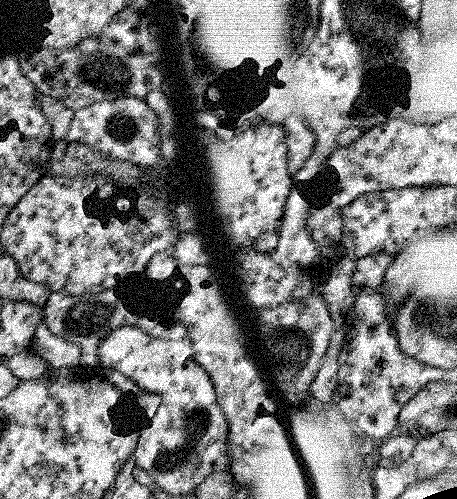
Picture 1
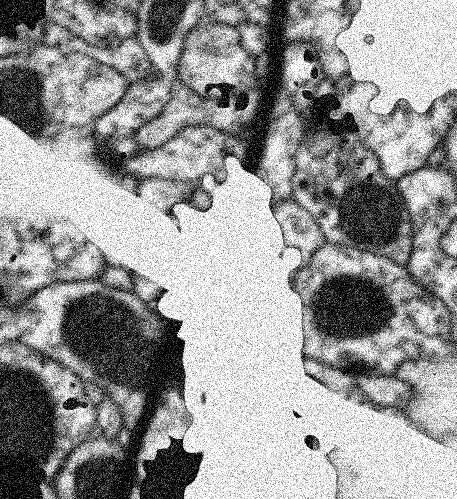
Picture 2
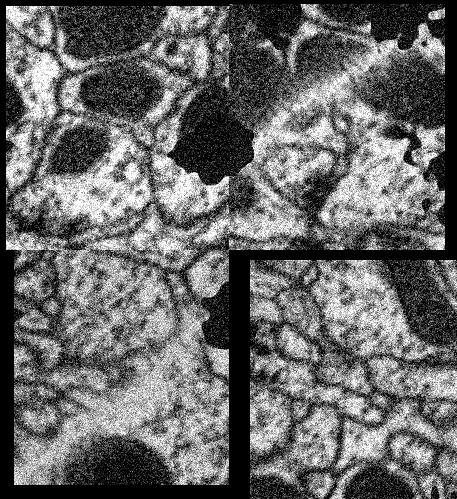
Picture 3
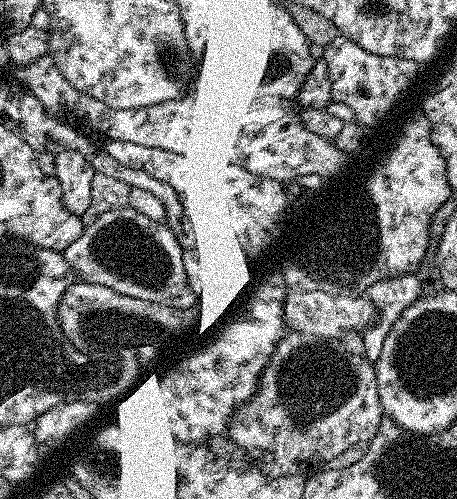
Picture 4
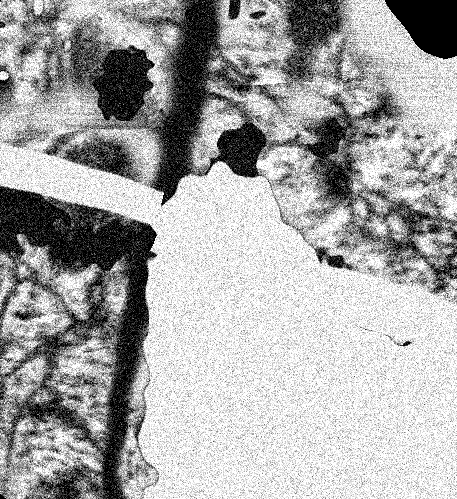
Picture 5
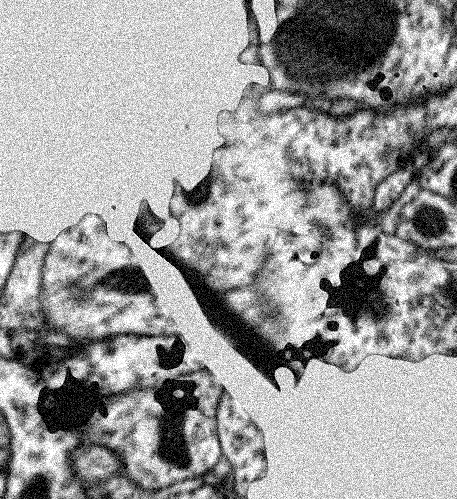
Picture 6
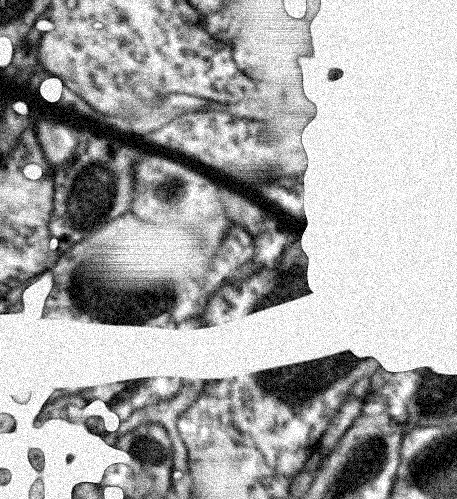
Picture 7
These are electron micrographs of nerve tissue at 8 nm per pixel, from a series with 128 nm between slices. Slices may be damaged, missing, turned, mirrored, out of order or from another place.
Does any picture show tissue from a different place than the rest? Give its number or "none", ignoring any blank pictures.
none

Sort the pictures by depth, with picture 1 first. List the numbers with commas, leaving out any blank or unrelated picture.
1, 6, 2, 7, 5, 3, 4

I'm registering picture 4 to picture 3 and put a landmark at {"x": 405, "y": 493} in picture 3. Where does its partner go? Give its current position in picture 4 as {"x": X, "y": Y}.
{"x": 166, "y": 257}

